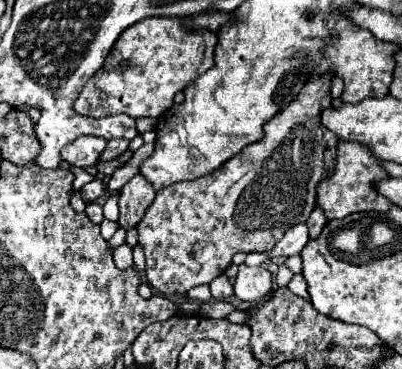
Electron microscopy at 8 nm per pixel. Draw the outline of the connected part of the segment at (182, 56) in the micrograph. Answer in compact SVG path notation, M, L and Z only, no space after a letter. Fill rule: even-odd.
M149 17L123 31L99 73L95 73L75 101L75 111L87 117L109 117L125 113L133 119L161 117L177 91L213 67L217 33L185 31L181 19ZM125 63L125 65L123 65Z

